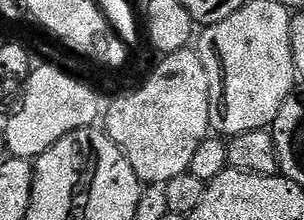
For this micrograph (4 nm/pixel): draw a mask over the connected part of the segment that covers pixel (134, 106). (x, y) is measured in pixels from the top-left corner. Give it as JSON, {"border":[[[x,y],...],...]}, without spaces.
{"border":[[[191,48],[179,49],[176,53],[161,56],[159,60],[156,70],[133,93],[124,93],[106,105],[102,113],[102,128],[124,152],[124,158],[130,167],[134,167],[140,182],[165,186],[175,176],[188,172],[198,143],[209,136],[210,83],[206,79],[206,67],[202,67],[202,59]]]}

